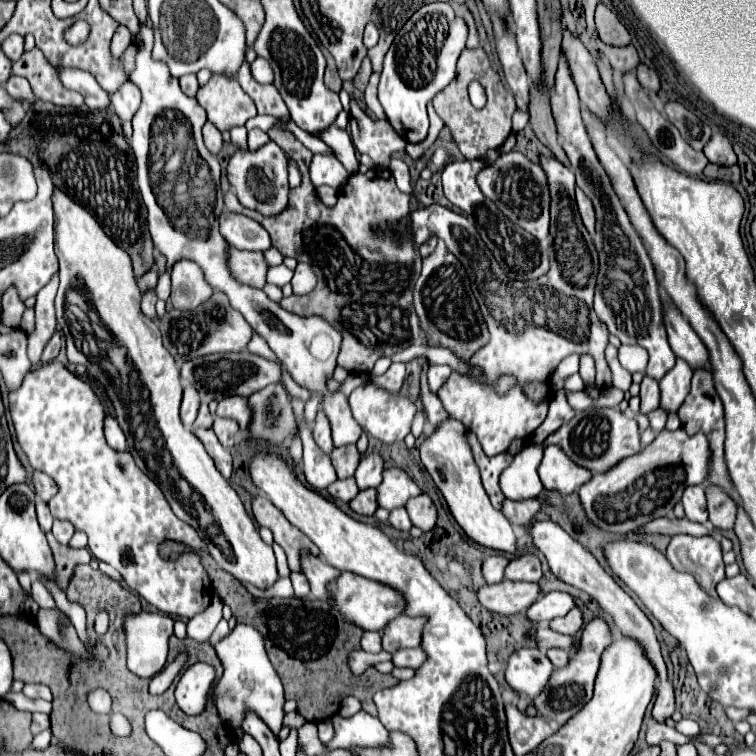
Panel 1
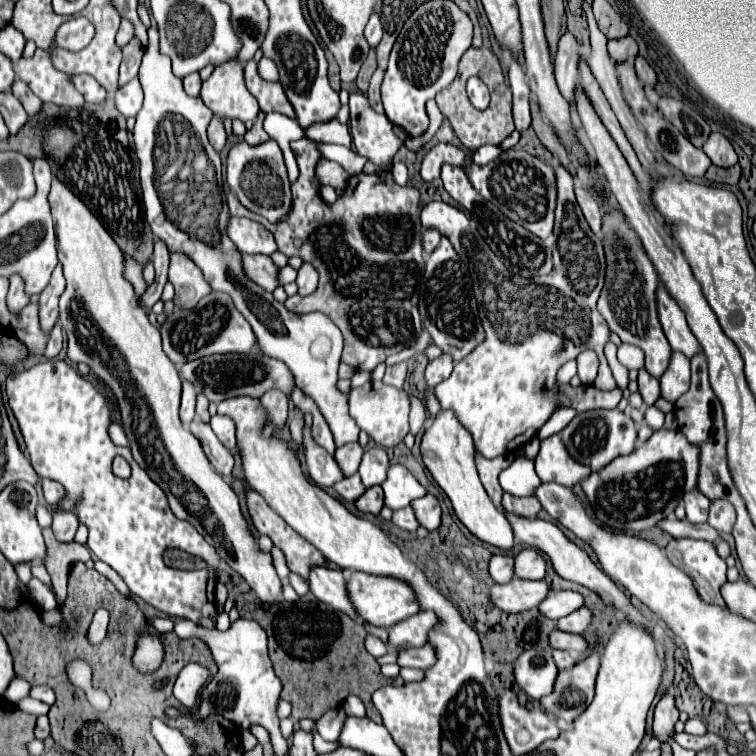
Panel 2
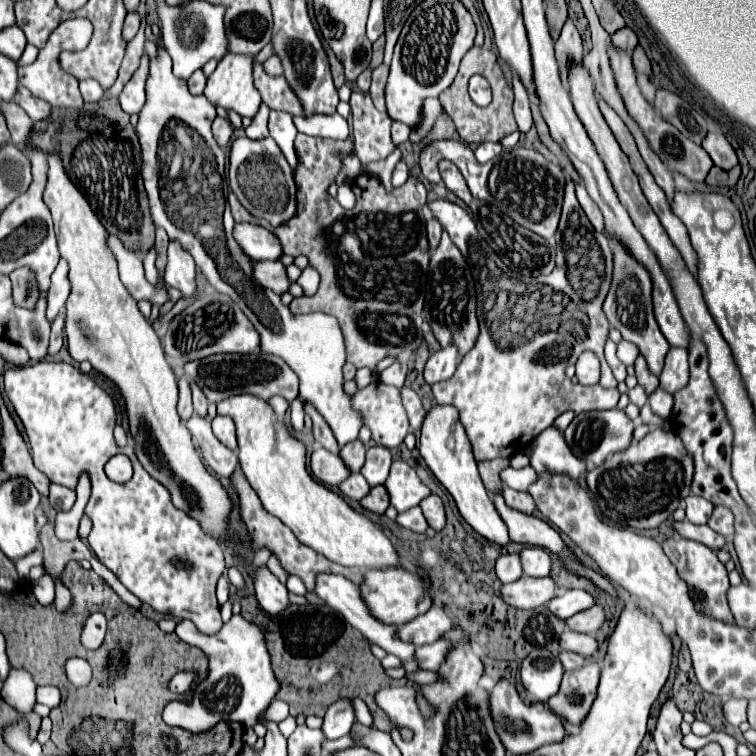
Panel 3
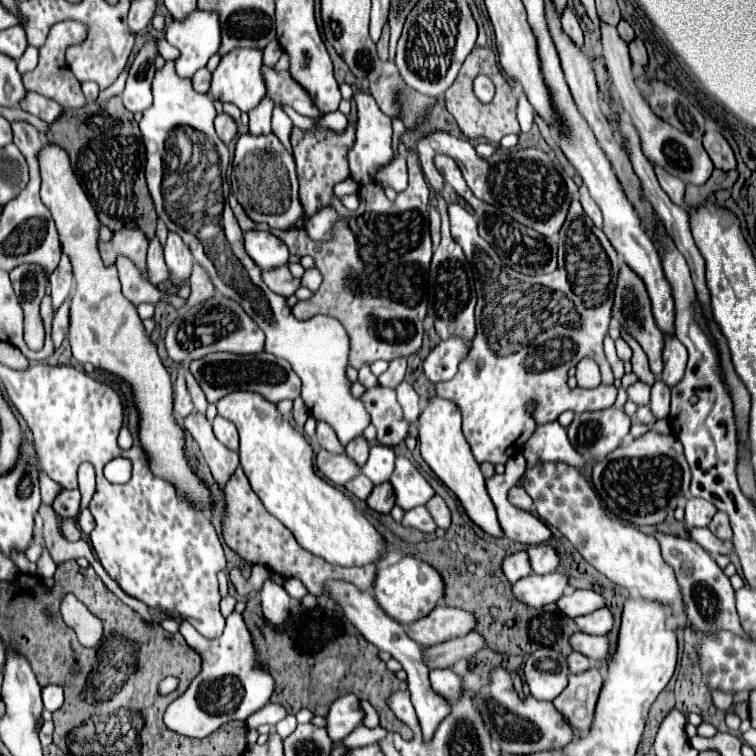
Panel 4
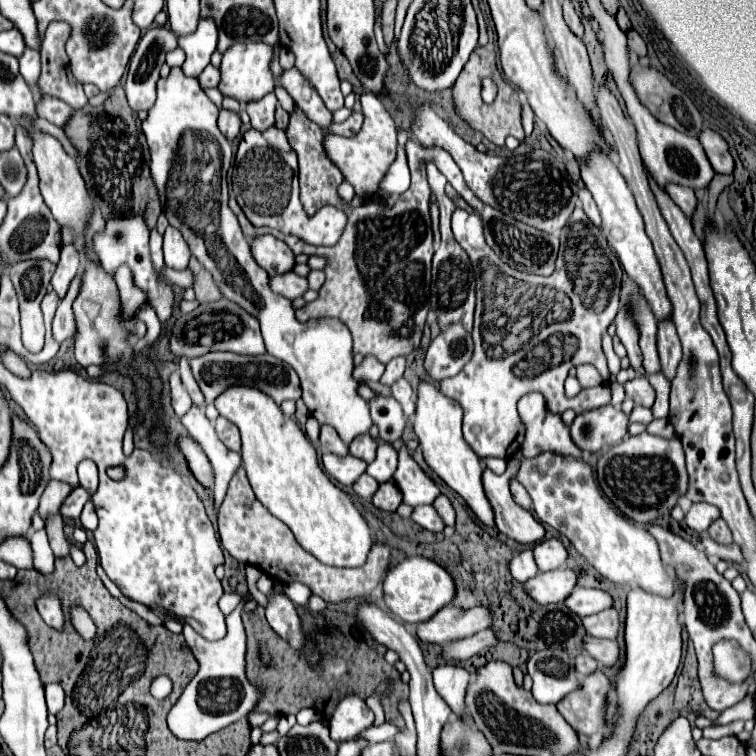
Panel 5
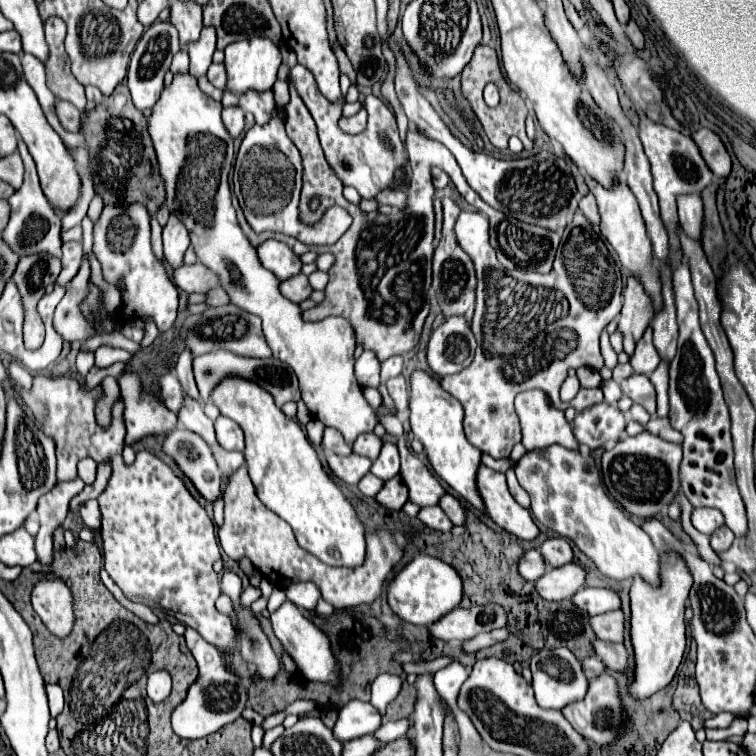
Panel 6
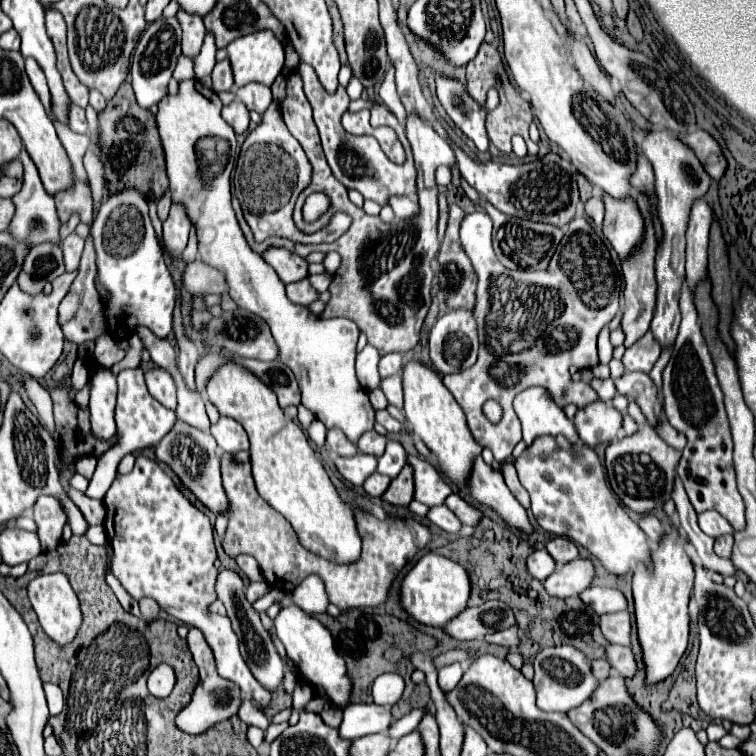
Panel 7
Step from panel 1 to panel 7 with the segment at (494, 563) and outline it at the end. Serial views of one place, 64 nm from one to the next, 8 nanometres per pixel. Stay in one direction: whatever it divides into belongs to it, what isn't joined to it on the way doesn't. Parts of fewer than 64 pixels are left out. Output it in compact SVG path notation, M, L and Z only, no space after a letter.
M534 550L528 556L528 572L534 578L546 580L554 570L556 570L556 562L554 562L554 558L546 550Z

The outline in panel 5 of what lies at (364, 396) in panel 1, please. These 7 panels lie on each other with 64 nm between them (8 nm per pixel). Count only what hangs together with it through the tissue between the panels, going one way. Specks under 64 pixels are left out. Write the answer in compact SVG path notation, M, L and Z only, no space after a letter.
M382 394L376 400L370 400L370 414L374 424L380 428L380 438L386 442L396 442L402 436L405 419L400 404L390 396L384 398Z

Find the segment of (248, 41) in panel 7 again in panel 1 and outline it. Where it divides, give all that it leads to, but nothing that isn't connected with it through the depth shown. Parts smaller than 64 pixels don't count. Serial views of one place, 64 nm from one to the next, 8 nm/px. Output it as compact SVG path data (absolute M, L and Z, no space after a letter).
M212 74L208 84L198 90L196 98L208 112L208 120L216 124L216 128L222 128L222 132L244 126L246 120L256 116L256 106L242 90L236 76Z

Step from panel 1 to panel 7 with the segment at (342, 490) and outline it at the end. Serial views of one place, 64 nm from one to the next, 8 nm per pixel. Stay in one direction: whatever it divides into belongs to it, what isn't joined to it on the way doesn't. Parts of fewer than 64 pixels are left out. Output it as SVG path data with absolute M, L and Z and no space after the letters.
M374 472L372 476L368 476L368 480L364 482L364 490L370 494L370 496L382 496L386 492L386 488L390 486L392 478L390 476L384 476L380 472Z

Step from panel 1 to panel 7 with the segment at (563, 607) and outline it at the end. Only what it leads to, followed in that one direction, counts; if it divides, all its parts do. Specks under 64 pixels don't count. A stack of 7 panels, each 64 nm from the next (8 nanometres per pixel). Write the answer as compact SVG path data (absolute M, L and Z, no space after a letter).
M592 586L592 588L586 588L580 594L580 598L590 608L594 608L594 612L598 612L598 614L612 614L612 612L628 610L626 596L616 588L596 588L596 586Z

